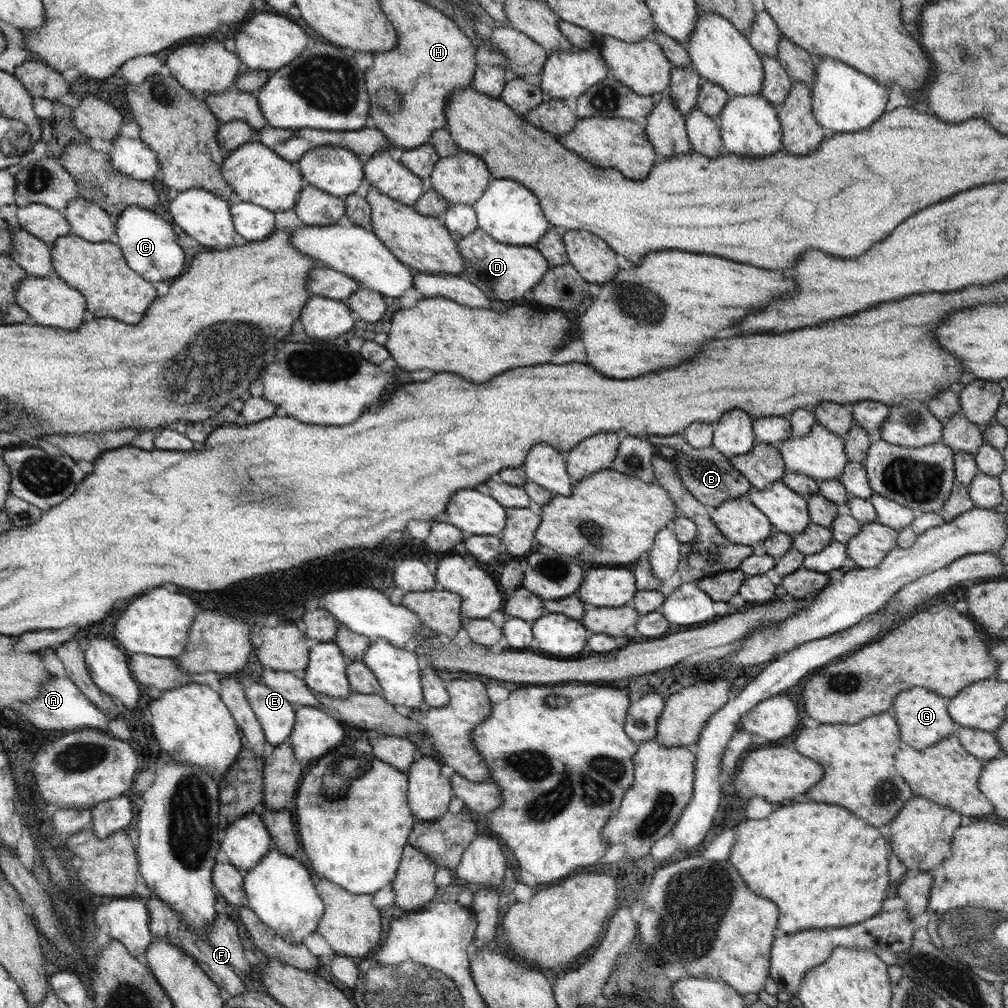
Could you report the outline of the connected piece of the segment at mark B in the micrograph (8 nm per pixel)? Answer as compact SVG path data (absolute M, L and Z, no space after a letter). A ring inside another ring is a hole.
M649 434L646 439L656 447L673 446L677 450L677 454L672 458L677 462L678 472L681 473L681 479L685 481L686 488L693 493L702 504L709 507L720 506L727 500L734 498L746 497L753 485L750 481L742 476L736 468L730 464L725 453L718 452L717 448L696 448L691 445L682 434L674 434L672 436L659 436Z

